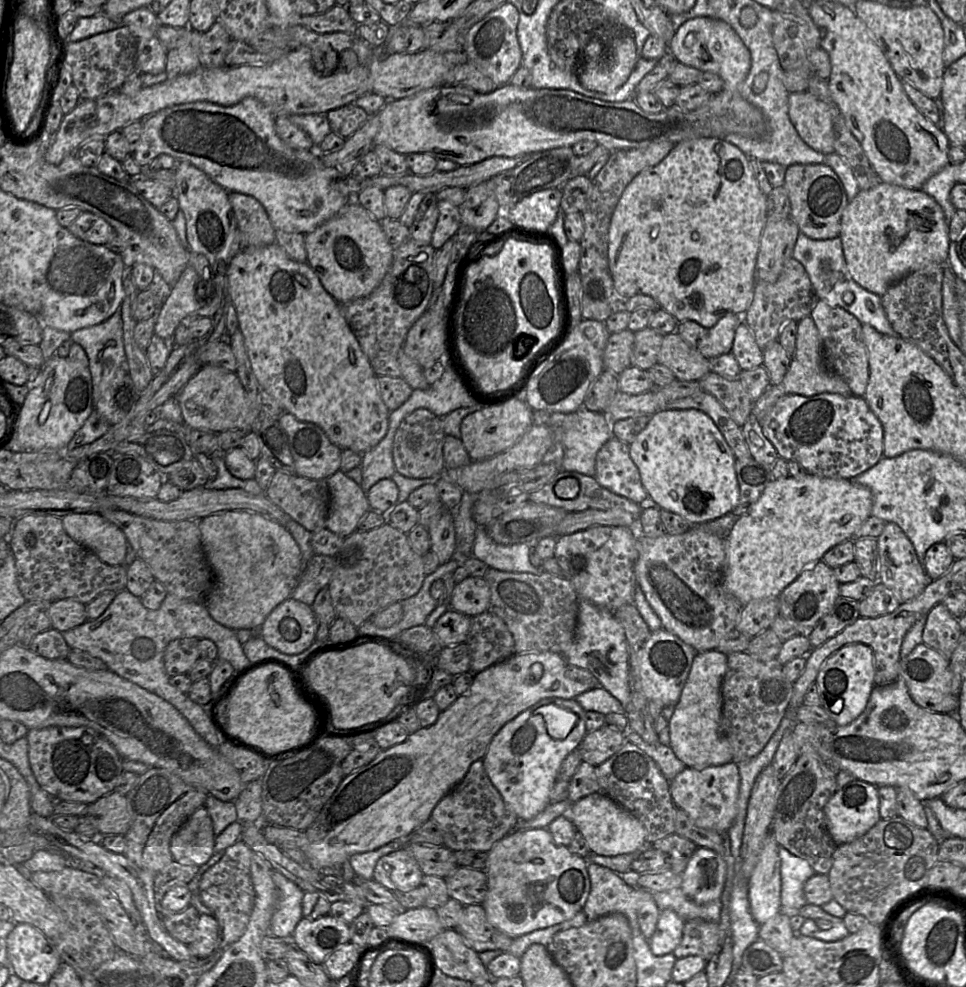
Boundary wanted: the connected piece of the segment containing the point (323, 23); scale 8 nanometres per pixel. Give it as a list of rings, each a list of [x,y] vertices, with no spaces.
[[[337,4],[321,14],[301,15],[298,24],[317,33],[356,32],[358,25],[347,7]]]

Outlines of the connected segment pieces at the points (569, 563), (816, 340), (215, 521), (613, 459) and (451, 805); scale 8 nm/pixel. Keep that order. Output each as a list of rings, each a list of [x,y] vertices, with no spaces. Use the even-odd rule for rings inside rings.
[[[593,526],[572,534],[560,535],[553,557],[579,597],[613,613],[624,605],[633,605],[637,590],[634,566],[638,558],[636,528]]]
[[[809,315],[798,322],[796,350],[791,357],[791,363],[784,379],[777,385],[770,384],[761,397],[753,403],[751,415],[762,421],[775,403],[786,394],[814,396],[821,393],[834,393],[843,396],[852,395],[847,382],[825,366],[820,334],[814,320]]]
[[[249,511],[219,512],[199,520],[202,547],[215,583],[204,600],[210,616],[234,631],[261,627],[280,603],[291,597],[303,572],[303,555],[290,532],[278,522]]]
[[[611,437],[596,454],[597,482],[612,493],[642,506],[656,507],[642,484],[640,472],[629,454],[629,444]]]
[[[482,759],[473,762],[461,782],[438,802],[430,819],[442,831],[443,846],[454,852],[476,850],[486,853],[512,831],[519,821],[490,781]]]

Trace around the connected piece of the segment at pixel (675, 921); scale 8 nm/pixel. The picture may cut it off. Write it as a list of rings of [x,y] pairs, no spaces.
[[[662,910],[649,940],[651,952],[655,956],[672,953],[681,942],[685,922],[673,910]]]

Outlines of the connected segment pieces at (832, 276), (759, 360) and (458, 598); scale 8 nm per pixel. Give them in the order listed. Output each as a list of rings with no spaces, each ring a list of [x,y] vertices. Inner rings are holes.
[[[800,232],[794,247],[793,257],[807,271],[816,299],[825,300],[830,306],[841,307],[854,315],[862,324],[869,324],[885,335],[897,335],[882,306],[881,296],[860,286],[847,268],[841,239],[815,240]]]
[[[744,323],[735,331],[731,353],[742,370],[755,369],[763,365],[763,350],[757,344],[750,328]]]
[[[469,576],[457,583],[449,600],[449,608],[469,617],[488,611],[491,591],[483,577]]]

